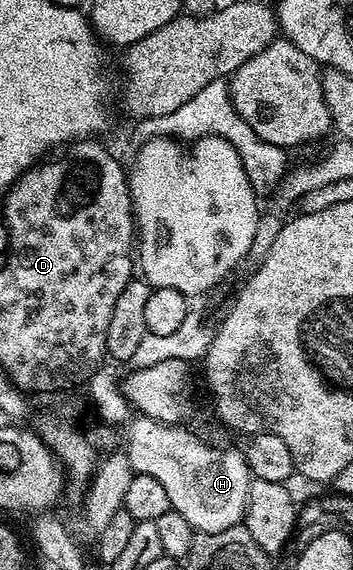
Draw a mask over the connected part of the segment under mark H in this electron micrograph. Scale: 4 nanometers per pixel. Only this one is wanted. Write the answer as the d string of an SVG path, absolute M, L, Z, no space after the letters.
M145 417L131 418L124 444L130 464L137 474L156 477L164 485L171 508L181 513L195 532L220 533L239 526L246 517L252 478L245 454L230 447L213 447L188 428Z

